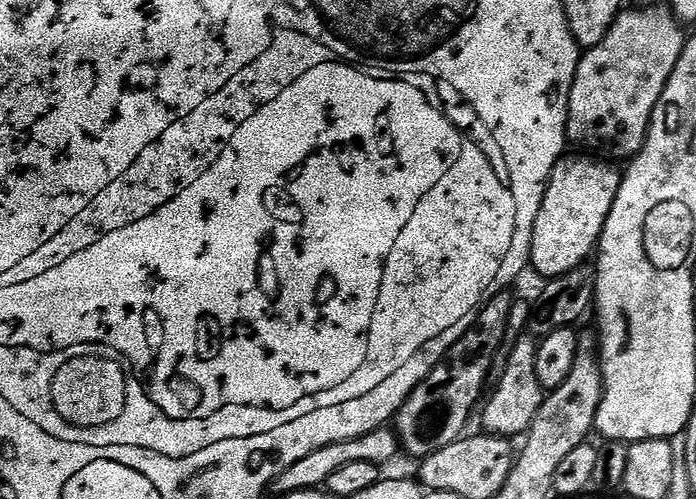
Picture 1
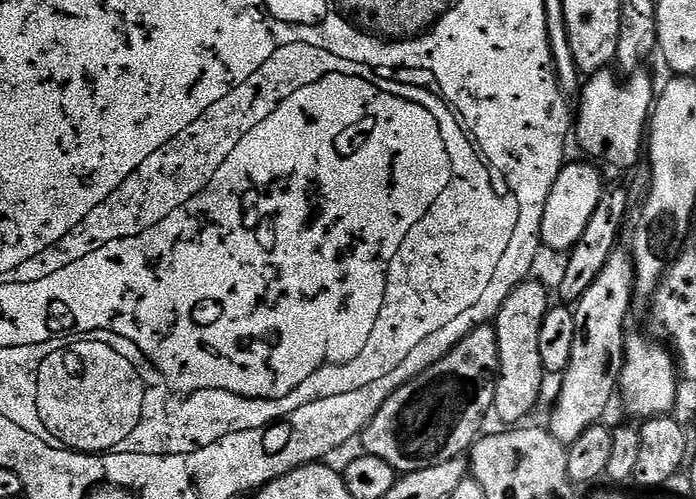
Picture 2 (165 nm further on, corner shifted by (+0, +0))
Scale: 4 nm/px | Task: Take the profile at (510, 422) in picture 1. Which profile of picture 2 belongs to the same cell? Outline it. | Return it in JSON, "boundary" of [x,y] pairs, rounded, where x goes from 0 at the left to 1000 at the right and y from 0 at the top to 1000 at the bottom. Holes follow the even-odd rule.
{"boundary":[[[763,557],[747,569],[727,597],[727,605],[710,635],[710,655],[716,669],[716,709],[718,711],[718,754],[713,762],[713,788],[707,826],[720,842],[720,852],[741,854],[770,818],[776,784],[782,778],[784,747],[779,733],[779,707],[773,701],[773,667],[790,615],[790,585]]]}

